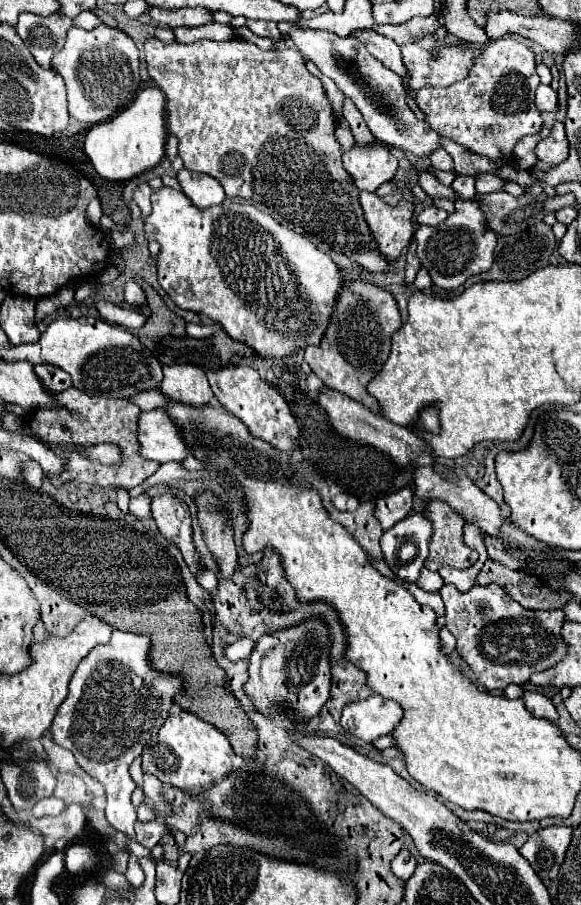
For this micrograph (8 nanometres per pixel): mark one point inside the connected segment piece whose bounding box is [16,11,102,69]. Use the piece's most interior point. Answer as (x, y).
(44, 36)

